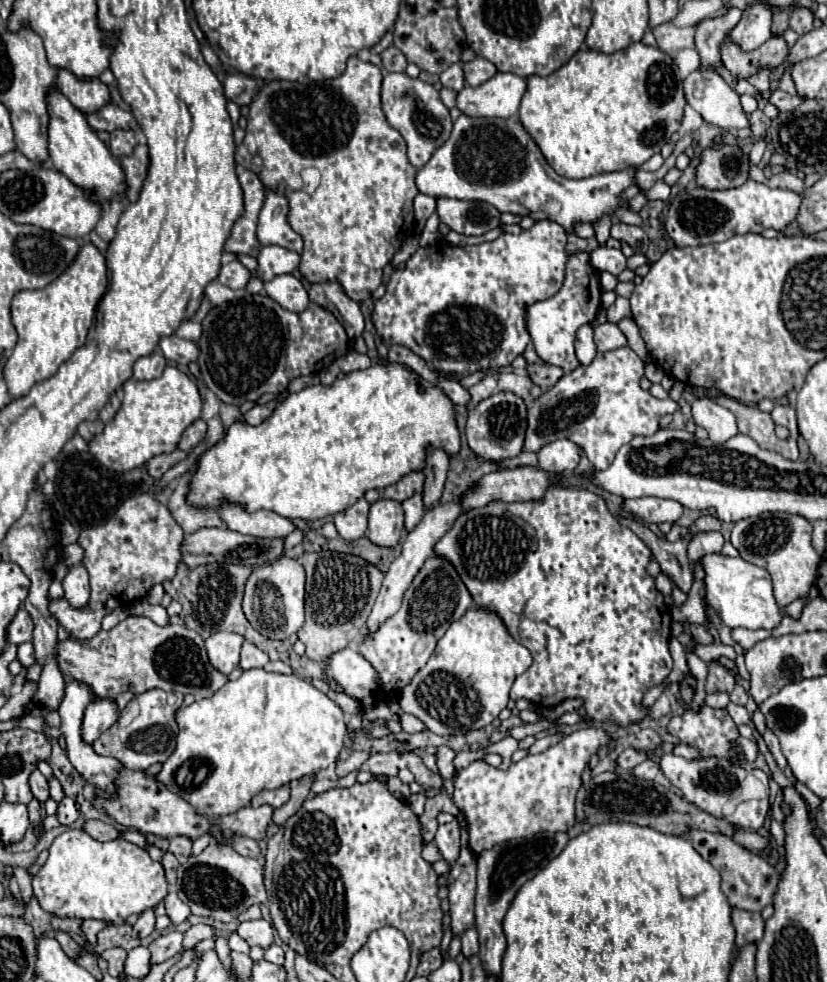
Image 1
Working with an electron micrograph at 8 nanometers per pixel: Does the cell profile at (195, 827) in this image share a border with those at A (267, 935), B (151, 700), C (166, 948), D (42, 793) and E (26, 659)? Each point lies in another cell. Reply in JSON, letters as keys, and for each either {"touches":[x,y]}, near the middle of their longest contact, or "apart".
{"A":"apart","B":{"touches":[134,770]},"C":"apart","D":"apart","E":"apart"}

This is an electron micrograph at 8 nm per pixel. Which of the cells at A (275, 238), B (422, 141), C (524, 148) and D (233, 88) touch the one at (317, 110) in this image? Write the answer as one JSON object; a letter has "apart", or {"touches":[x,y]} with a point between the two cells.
{"A":{"touches":[287,215]},"B":{"touches":[393,126]},"C":{"touches":[414,181]},"D":{"touches":[254,93]}}

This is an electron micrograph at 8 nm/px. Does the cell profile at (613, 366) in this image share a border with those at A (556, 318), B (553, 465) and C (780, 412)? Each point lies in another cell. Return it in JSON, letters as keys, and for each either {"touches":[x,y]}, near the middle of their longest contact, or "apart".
{"A":{"touches":[573,369]},"B":{"touches":[557,439]},"C":"apart"}

